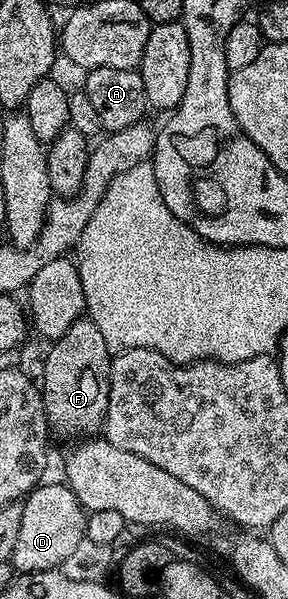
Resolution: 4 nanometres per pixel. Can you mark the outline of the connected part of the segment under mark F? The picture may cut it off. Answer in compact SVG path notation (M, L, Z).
M87 319L75 321L66 331L66 335L55 338L51 342L52 350L44 357L44 385L42 396L44 399L44 413L48 416L49 426L68 437L79 438L81 435L96 435L101 432L104 416L108 410L110 399L110 367L113 354L108 352L106 339L98 332L98 327Z

